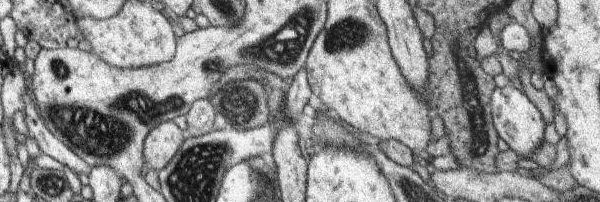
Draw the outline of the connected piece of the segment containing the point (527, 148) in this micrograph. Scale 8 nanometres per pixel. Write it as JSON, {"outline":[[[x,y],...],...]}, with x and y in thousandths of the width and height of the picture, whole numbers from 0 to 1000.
{"outline":[[[853,416],[833,436],[825,431],[818,460],[817,525],[825,639],[850,738],[857,743],[863,772],[880,787],[885,762],[898,743],[907,703],[907,639],[912,614],[907,609],[897,535],[872,455]]]}

